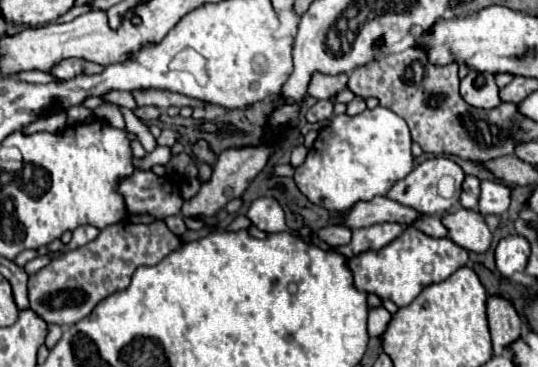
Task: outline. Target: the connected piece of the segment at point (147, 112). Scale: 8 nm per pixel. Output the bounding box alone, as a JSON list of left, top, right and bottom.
[133,106,160,121]

